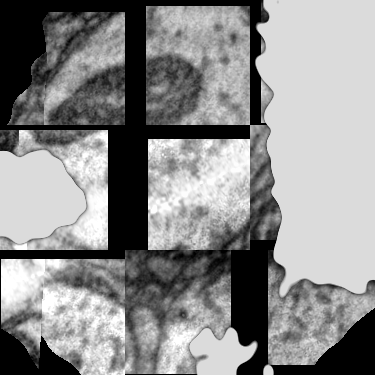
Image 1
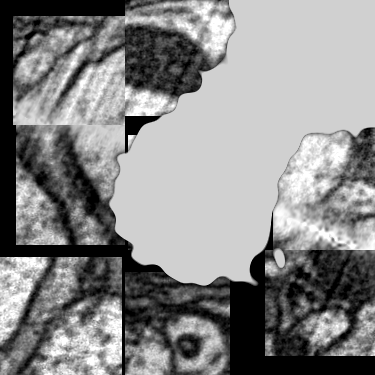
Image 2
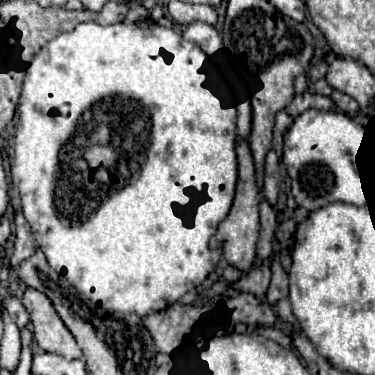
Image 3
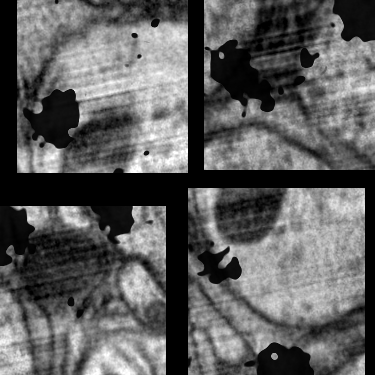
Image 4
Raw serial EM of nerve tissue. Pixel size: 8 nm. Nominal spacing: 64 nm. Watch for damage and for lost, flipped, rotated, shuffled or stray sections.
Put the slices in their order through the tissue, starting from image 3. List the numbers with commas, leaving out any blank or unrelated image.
3, 1, 4, 2

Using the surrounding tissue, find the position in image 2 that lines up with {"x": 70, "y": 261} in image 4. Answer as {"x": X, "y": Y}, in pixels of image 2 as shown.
{"x": 347, "y": 257}

